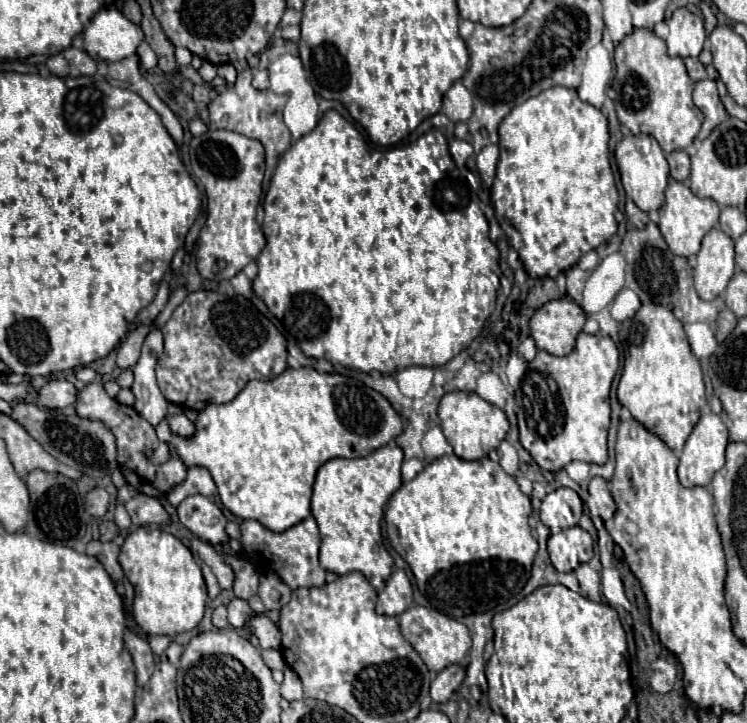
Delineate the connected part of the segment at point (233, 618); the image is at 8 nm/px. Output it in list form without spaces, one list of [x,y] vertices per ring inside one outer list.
[[[239,598],[231,600],[229,606],[227,606],[227,610],[229,610],[229,624],[233,628],[245,626],[247,618],[251,618],[251,614],[253,614],[253,610],[249,608],[249,604],[245,600],[239,600]]]

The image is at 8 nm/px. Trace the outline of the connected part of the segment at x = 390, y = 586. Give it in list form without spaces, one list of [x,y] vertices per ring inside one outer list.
[[[395,570],[385,582],[385,588],[379,592],[377,612],[387,616],[399,616],[411,604],[413,604],[411,582],[403,570]]]

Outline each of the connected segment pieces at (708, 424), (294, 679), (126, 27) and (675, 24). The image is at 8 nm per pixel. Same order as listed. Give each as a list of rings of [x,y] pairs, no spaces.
[[[703,412],[701,420],[693,428],[691,436],[685,442],[685,448],[679,456],[679,482],[687,488],[695,486],[707,486],[717,470],[725,464],[725,448],[727,448],[727,428],[723,420],[713,412]]]
[[[285,668],[285,680],[281,684],[281,696],[289,702],[293,700],[303,700],[303,688],[301,688],[301,680],[299,676],[291,670],[291,668]]]
[[[115,6],[99,10],[93,20],[85,26],[83,30],[83,42],[85,42],[85,52],[93,60],[105,60],[105,62],[117,62],[123,58],[129,58],[137,52],[137,46],[144,40],[144,33],[141,26],[135,26],[131,20],[123,16]]]
[[[677,8],[669,18],[669,56],[697,58],[705,44],[703,20],[687,8]]]

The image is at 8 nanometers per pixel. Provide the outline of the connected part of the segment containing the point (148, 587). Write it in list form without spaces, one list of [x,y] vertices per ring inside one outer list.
[[[151,528],[133,530],[119,552],[119,564],[135,588],[133,616],[145,634],[177,636],[199,626],[205,614],[207,588],[191,550],[173,534]]]

